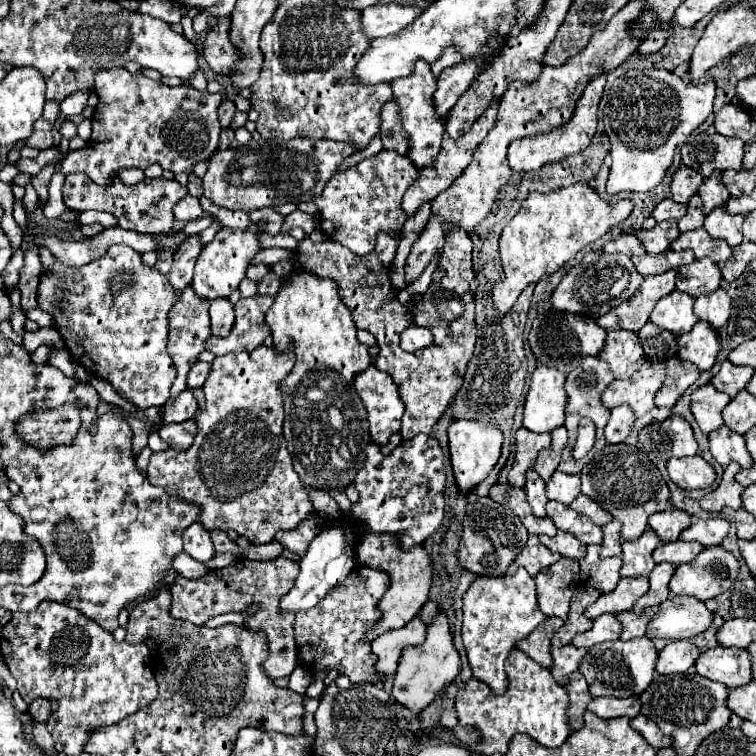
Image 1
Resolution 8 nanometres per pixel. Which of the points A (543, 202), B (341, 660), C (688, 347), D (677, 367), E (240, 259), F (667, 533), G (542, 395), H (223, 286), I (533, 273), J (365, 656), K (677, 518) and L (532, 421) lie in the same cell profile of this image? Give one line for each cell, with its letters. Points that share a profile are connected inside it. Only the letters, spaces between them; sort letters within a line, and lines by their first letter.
A I
B J
C
D
E H
F K
G L

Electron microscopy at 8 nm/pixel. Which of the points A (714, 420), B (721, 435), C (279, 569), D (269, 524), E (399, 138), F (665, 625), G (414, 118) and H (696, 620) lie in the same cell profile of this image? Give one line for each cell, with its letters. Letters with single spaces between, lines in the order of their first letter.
A
B
C
D
E
F H
G

